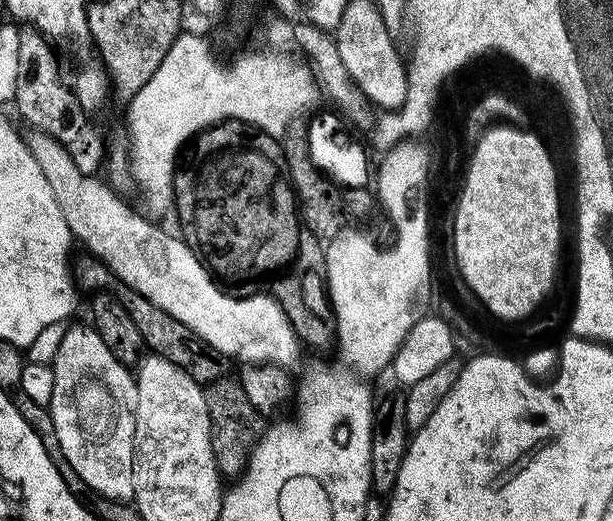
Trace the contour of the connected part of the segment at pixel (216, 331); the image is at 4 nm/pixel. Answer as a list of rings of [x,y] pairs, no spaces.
[[[37,130],[30,132],[31,136],[28,136],[28,143],[32,150],[32,158],[36,158],[36,162],[40,162],[40,170],[44,170],[44,178],[48,178],[48,186],[52,186],[52,194],[56,194],[56,202],[60,202],[60,210],[64,214],[64,222],[68,222],[70,227],[71,237],[75,241],[78,240],[83,244],[87,253],[93,254],[102,263],[109,266],[111,272],[118,277],[122,283],[126,284],[132,290],[136,290],[140,294],[144,294],[144,298],[148,298],[148,302],[152,302],[152,306],[160,306],[160,310],[164,310],[164,314],[172,314],[172,318],[176,318],[176,322],[184,322],[184,326],[188,326],[188,330],[192,330],[196,334],[200,334],[202,340],[207,340],[216,351],[218,355],[223,358],[229,358],[229,356],[235,356],[238,362],[245,362],[247,364],[276,364],[279,368],[285,368],[287,370],[293,369],[293,364],[298,360],[298,348],[300,349],[300,341],[298,335],[294,333],[294,327],[288,322],[288,318],[284,314],[284,310],[275,302],[274,297],[269,294],[258,294],[262,296],[229,296],[226,291],[223,290],[216,283],[215,277],[211,275],[205,264],[202,263],[202,259],[187,246],[185,240],[181,235],[175,234],[174,236],[170,232],[165,232],[162,228],[157,228],[150,220],[145,220],[138,212],[133,212],[108,185],[102,180],[97,180],[97,175],[87,174],[81,172],[78,169],[78,161],[74,160],[70,156],[69,150],[59,142],[54,136],[50,136],[46,132],[39,132]]]

